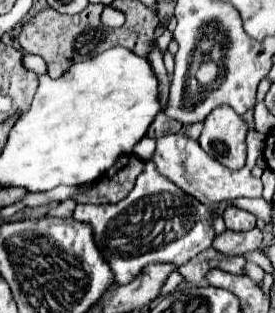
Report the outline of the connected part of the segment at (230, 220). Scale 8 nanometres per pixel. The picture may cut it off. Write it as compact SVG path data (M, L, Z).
M228 207L222 217L230 231L250 231L256 227L256 217L248 211L242 211L236 207Z

